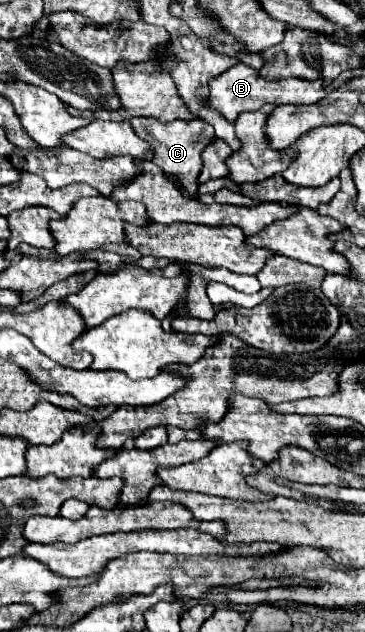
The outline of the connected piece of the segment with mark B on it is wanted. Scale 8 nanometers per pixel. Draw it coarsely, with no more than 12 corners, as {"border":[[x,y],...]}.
{"border":[[243,63],[209,83],[225,119],[271,105],[309,105],[323,79],[267,81]]}

